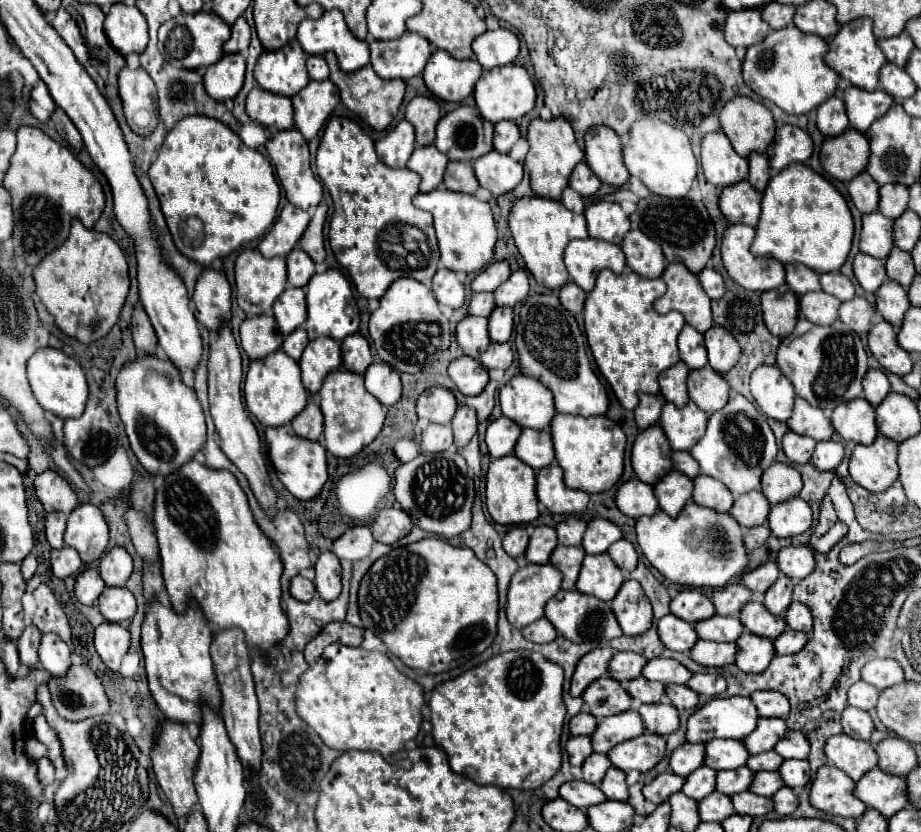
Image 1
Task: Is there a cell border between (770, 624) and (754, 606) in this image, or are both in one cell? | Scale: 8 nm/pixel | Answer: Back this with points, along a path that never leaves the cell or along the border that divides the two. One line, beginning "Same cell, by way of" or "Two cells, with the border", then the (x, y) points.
Same cell, by way of (762, 614)

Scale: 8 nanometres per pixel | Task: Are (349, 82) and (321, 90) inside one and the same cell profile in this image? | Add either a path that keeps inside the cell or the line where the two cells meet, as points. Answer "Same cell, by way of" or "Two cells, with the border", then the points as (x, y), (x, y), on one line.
Two cells, with the border (329, 78), (340, 89), (341, 103)

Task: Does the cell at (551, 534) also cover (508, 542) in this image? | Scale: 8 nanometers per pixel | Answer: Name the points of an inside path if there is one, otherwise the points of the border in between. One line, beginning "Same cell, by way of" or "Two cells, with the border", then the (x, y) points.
Two cells, with the border (524, 561), (527, 552), (527, 547), (529, 546), (530, 541), (529, 529)

